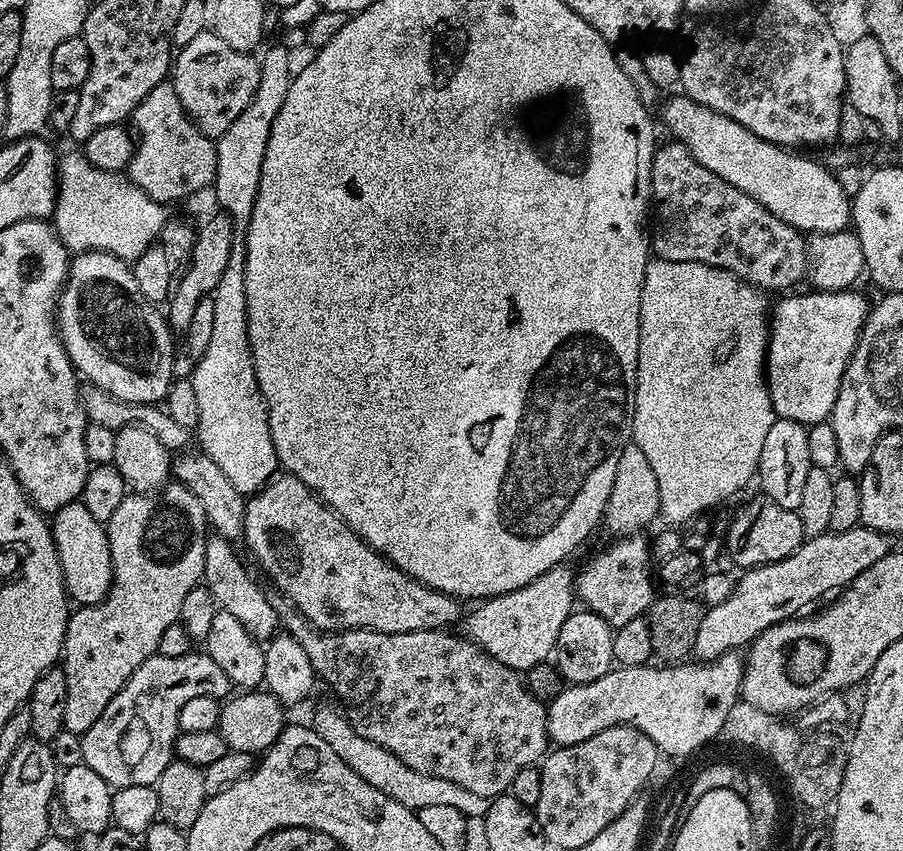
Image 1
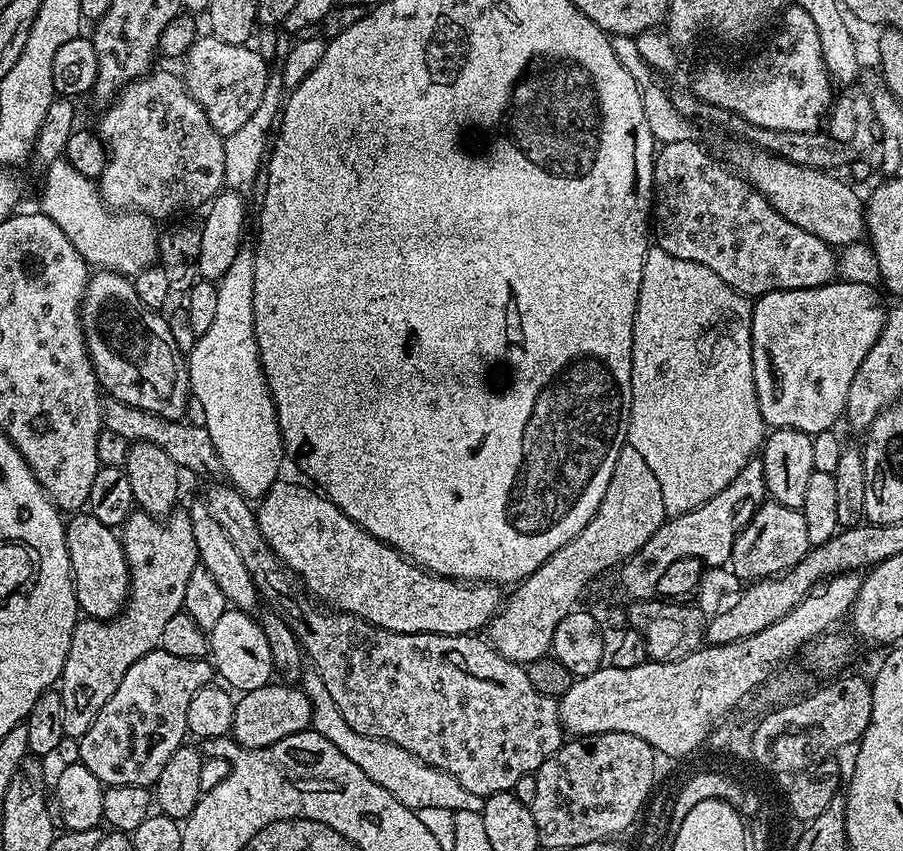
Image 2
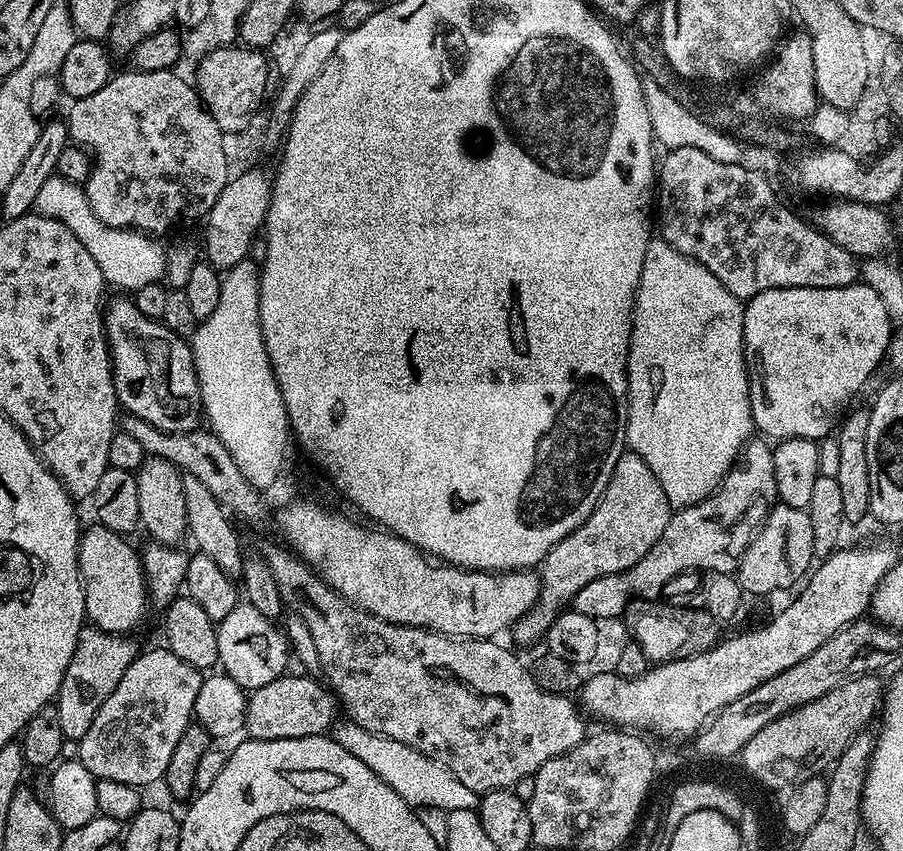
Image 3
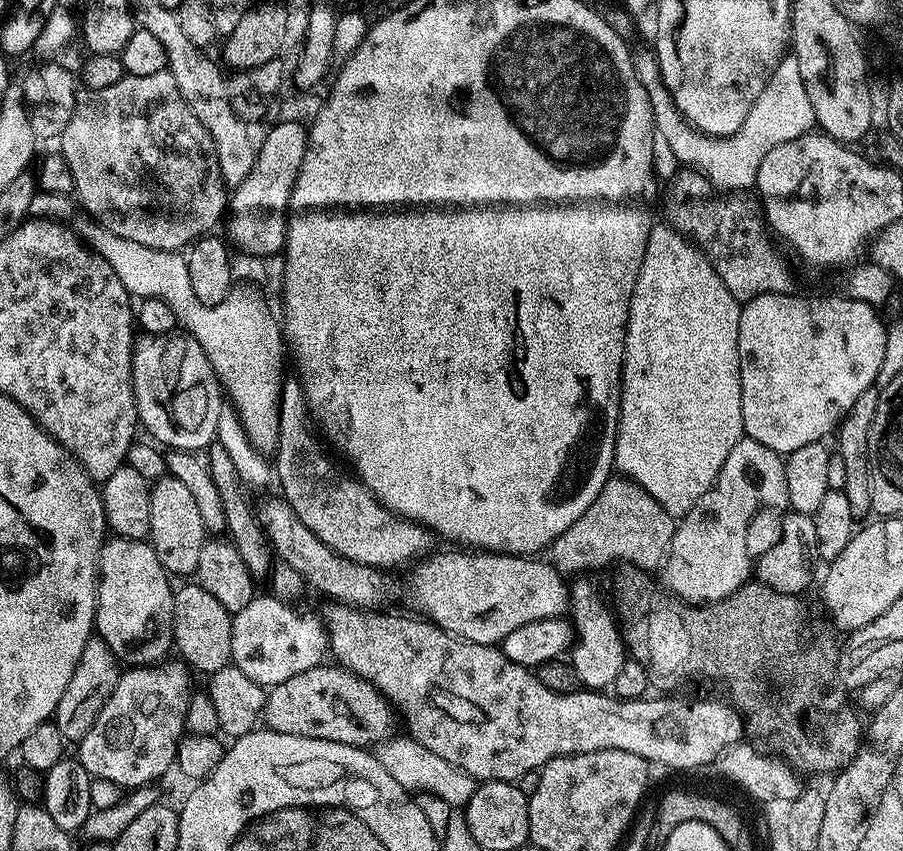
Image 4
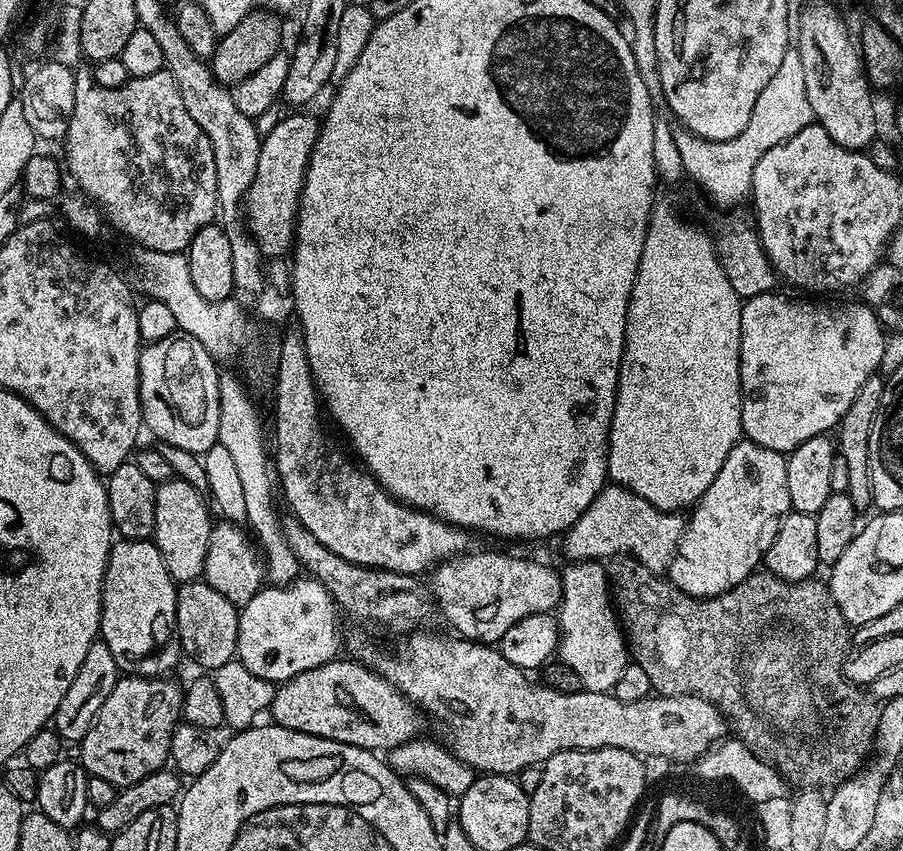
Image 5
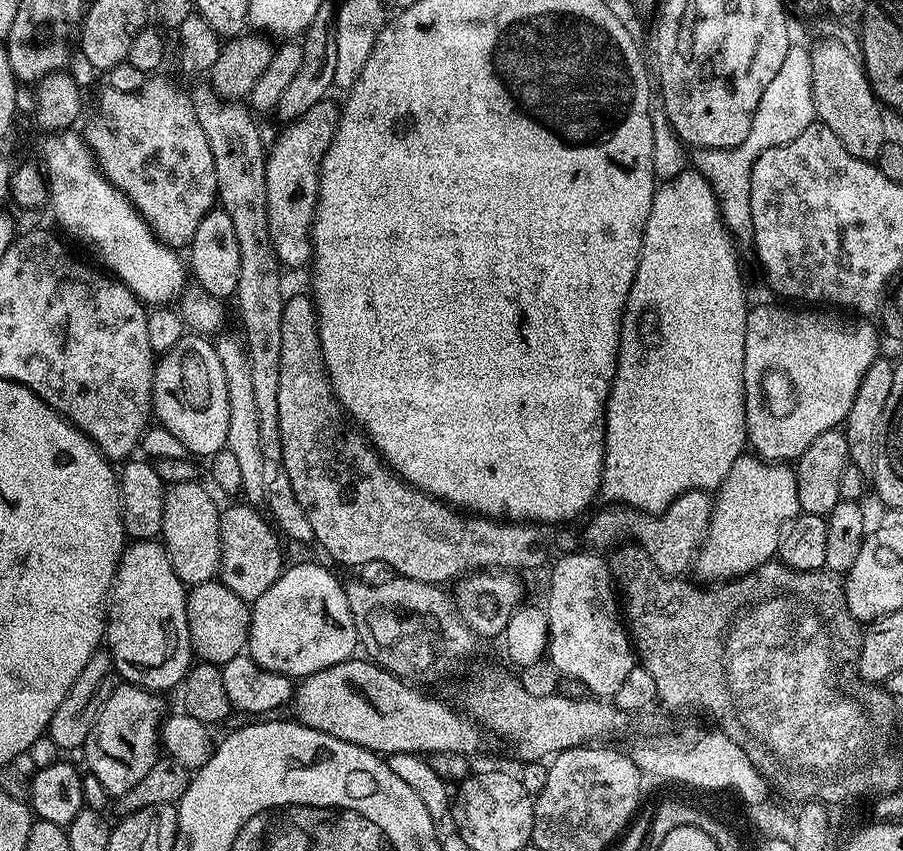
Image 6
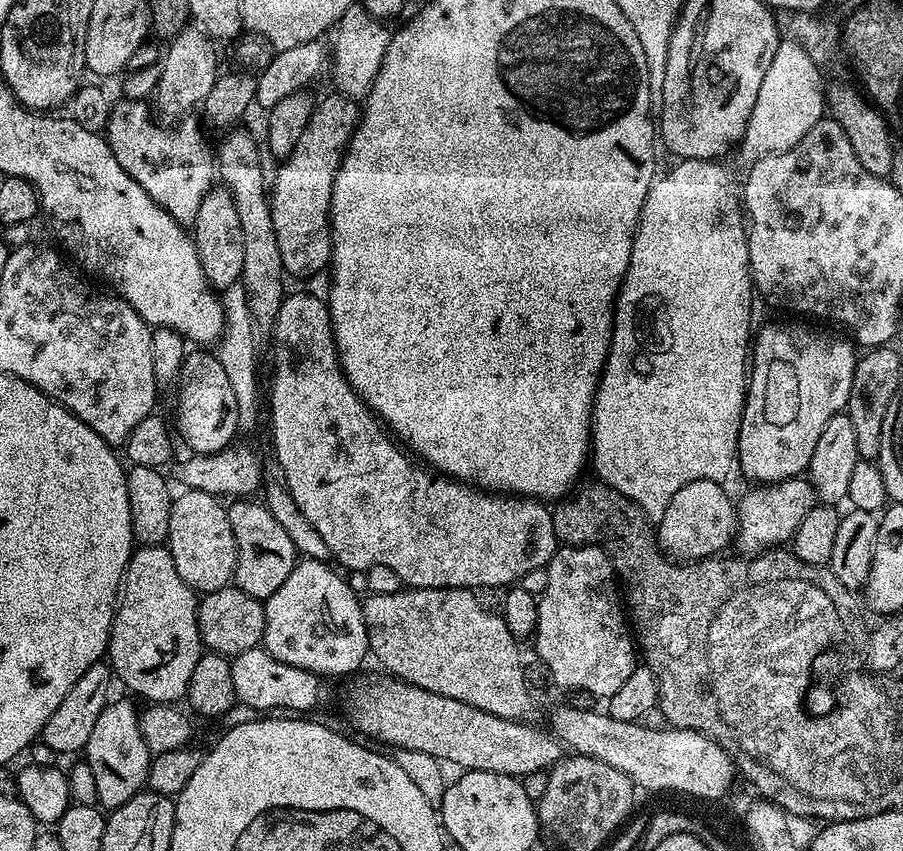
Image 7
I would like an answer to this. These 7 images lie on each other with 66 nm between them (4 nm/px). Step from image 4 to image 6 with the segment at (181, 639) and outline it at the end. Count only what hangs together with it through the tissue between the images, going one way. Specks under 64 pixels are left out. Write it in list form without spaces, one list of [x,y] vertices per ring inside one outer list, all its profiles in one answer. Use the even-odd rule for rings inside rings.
[[[219,579],[207,580],[201,584],[191,585],[187,589],[188,601],[186,602],[186,618],[190,626],[190,642],[192,651],[197,661],[205,664],[224,665],[230,658],[241,655],[247,649],[248,635],[250,634],[250,618],[252,609],[234,590],[230,590]]]

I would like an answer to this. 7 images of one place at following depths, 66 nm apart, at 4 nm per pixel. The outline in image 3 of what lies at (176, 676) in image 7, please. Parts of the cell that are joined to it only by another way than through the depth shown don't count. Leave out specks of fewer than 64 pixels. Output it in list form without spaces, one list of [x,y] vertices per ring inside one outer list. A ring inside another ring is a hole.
[[[99,522],[85,527],[80,533],[80,579],[84,582],[84,614],[91,627],[104,632],[132,634],[150,609],[148,583],[144,581],[144,562],[119,532]]]

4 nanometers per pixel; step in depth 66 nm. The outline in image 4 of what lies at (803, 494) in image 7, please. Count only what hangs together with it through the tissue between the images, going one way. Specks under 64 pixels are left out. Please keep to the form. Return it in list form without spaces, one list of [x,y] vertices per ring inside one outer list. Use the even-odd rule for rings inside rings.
[[[741,437],[738,443],[734,444],[734,448],[730,450],[730,453],[726,456],[725,462],[722,464],[722,470],[719,471],[719,478],[712,485],[712,488],[706,492],[694,504],[684,517],[679,519],[679,522],[675,525],[672,531],[671,542],[668,544],[668,551],[660,566],[662,570],[660,576],[662,578],[661,585],[669,588],[673,595],[676,595],[679,599],[685,603],[703,605],[714,604],[730,598],[738,591],[741,586],[749,581],[754,561],[759,559],[762,553],[770,548],[778,540],[781,534],[781,520],[785,515],[788,508],[788,491],[785,484],[785,470],[783,457],[776,451],[770,450],[769,447],[763,446],[762,443],[756,439],[750,439],[748,437]]]

